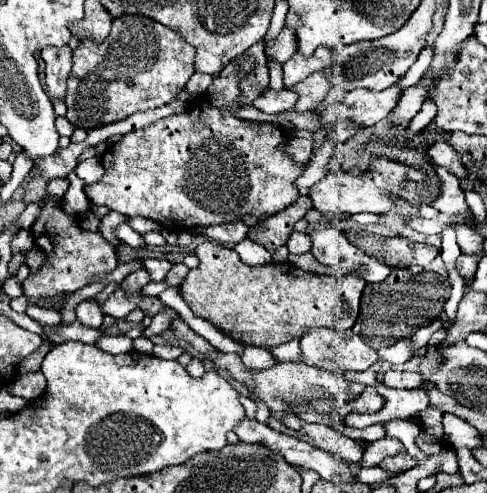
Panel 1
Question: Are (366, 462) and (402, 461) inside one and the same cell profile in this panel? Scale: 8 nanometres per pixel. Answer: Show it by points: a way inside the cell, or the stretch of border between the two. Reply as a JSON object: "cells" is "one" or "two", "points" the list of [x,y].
{"cells":"two","points":[[379,466],[381,464],[381,461],[384,461],[387,457],[396,455],[399,451],[402,451],[404,448]]}

